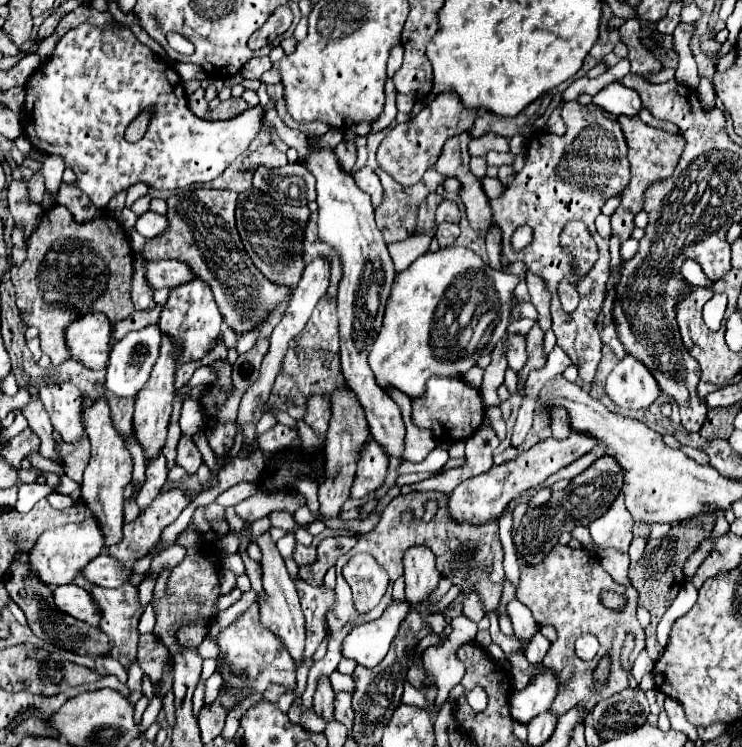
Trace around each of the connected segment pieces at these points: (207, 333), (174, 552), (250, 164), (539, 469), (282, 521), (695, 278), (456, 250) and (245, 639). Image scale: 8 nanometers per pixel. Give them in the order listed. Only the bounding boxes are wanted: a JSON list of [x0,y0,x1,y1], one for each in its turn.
[[160,279,222,363],[152,545,186,577],[244,145,288,169],[448,431,598,525],[269,511,300,531],[682,259,712,287],[368,247,516,397],[218,603,296,697]]

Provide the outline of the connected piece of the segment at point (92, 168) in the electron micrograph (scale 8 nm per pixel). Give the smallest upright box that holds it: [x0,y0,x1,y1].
[24,21,264,209]

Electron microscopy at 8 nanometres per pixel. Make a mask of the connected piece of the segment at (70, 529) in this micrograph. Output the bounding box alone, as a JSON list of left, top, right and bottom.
[30,511,104,585]

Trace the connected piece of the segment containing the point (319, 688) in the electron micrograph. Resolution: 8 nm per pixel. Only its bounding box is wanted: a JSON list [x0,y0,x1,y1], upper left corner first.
[314,677,334,721]

